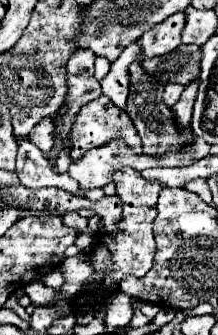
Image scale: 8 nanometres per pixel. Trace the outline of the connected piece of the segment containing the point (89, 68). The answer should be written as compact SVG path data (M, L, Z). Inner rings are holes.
M77 48L69 60L67 60L67 94L65 94L65 100L61 104L61 108L53 114L53 124L55 124L55 136L59 138L61 142L61 150L59 150L59 156L55 160L55 172L57 174L65 174L69 164L73 162L71 158L71 148L69 148L69 130L71 130L71 124L77 116L77 112L89 104L91 100L99 98L103 92L101 92L101 84L99 80L95 78L95 52L93 50L85 50L85 48Z

